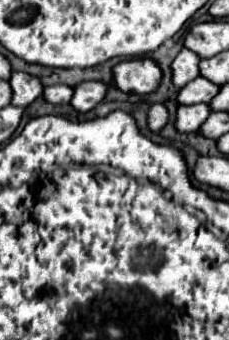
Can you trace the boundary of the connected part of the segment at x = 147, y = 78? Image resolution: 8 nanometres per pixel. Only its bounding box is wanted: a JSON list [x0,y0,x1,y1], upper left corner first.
[113,58,161,94]

